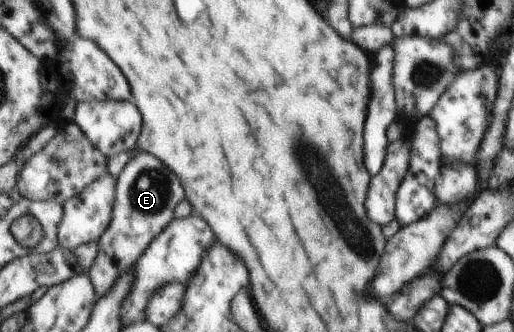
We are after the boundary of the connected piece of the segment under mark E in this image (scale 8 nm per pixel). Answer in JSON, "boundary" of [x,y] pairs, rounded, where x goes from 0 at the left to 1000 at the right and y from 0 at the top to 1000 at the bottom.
{"boundary":[[[276,458],[241,503],[230,530],[228,602],[220,663],[212,693],[191,726],[191,765],[173,816],[181,855],[196,898],[206,889],[245,825],[257,816],[263,792],[290,750],[290,738],[331,678],[339,660],[339,630],[362,599],[358,563],[339,515],[331,515],[307,473],[292,458]]]}

